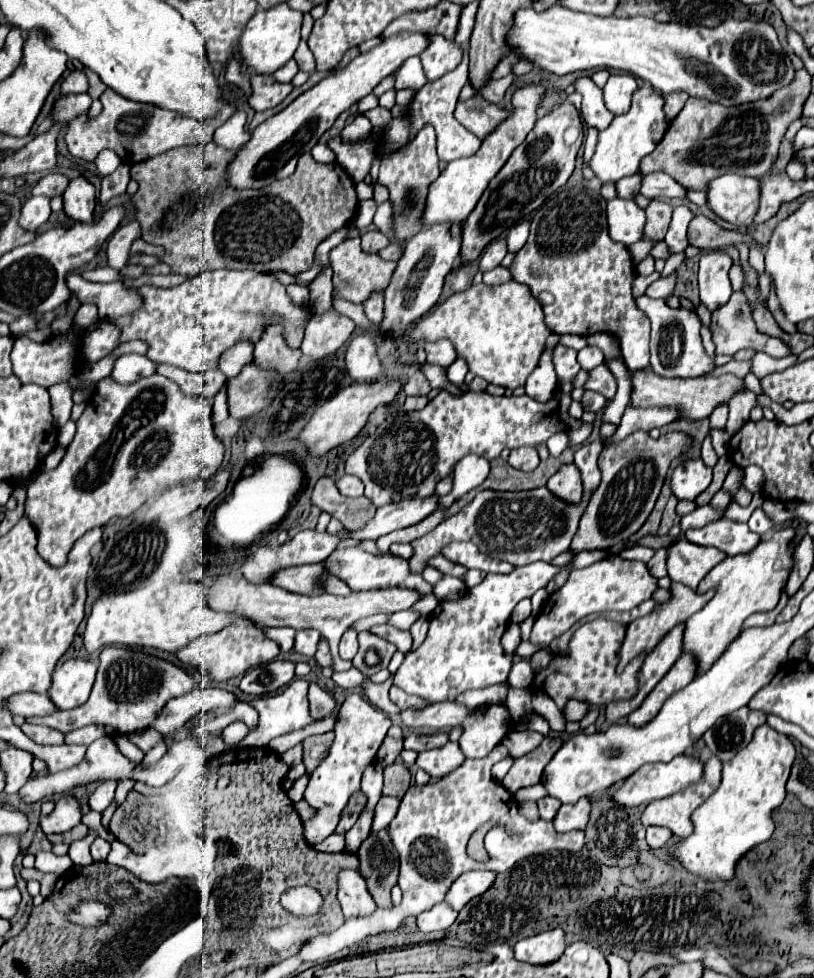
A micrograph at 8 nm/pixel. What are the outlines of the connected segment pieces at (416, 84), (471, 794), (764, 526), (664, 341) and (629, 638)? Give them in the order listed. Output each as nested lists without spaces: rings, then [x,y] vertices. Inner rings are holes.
[[[410,56],[406,58],[398,70],[394,72],[394,80],[396,80],[396,90],[400,88],[412,88],[412,90],[420,90],[428,78],[422,70],[422,64],[420,64],[420,58],[418,56]]]
[[[498,744],[486,758],[480,758],[480,760],[466,758],[460,768],[452,770],[450,774],[446,774],[444,778],[438,778],[432,784],[410,786],[408,792],[404,794],[404,800],[400,802],[398,814],[388,826],[388,834],[400,856],[398,886],[402,888],[402,894],[404,894],[400,906],[394,906],[390,910],[376,910],[374,914],[370,914],[374,900],[370,892],[366,890],[364,878],[358,872],[344,870],[340,872],[340,880],[338,880],[338,888],[340,888],[338,900],[348,920],[336,932],[326,936],[316,936],[314,940],[306,942],[298,954],[306,962],[322,960],[370,936],[376,936],[382,932],[394,932],[408,916],[416,916],[432,908],[434,904],[442,902],[446,890],[460,874],[468,870],[476,870],[476,860],[468,858],[466,844],[472,832],[486,822],[494,822],[494,832],[488,832],[486,836],[486,850],[492,858],[480,866],[492,872],[506,872],[520,858],[526,858],[530,854],[540,854],[548,850],[572,850],[572,852],[582,850],[584,830],[558,834],[552,822],[548,820],[528,822],[524,816],[518,814],[514,796],[508,790],[504,790],[504,786],[494,782],[490,776],[490,768],[506,756],[508,756],[508,750],[502,744]],[[496,830],[504,830],[504,832],[496,832]],[[352,916],[362,916],[362,918],[349,918]]]
[[[756,508],[748,520],[748,526],[752,532],[758,532],[758,534],[764,534],[772,528],[772,522],[768,520],[768,516],[762,512],[762,508]]]
[[[646,294],[636,300],[640,310],[644,310],[652,322],[650,338],[650,368],[664,378],[688,378],[702,376],[712,370],[714,360],[706,356],[700,340],[700,318],[696,310],[688,308],[670,308],[664,300],[652,300]]]
[[[672,584],[672,600],[666,602],[666,604],[660,604],[660,610],[656,610],[656,614],[650,614],[648,618],[638,618],[636,622],[628,624],[626,628],[626,636],[624,636],[624,642],[620,646],[620,652],[618,652],[618,666],[616,670],[622,672],[626,668],[626,664],[630,660],[634,660],[636,656],[644,654],[644,652],[650,652],[656,648],[656,644],[674,628],[678,626],[680,622],[686,622],[690,616],[694,616],[696,612],[700,612],[708,600],[712,598],[712,592],[706,592],[706,594],[696,594],[696,590],[688,588],[688,586],[682,586],[682,584]]]

